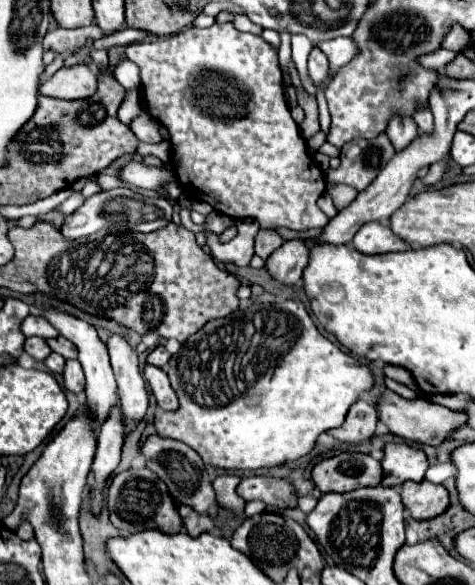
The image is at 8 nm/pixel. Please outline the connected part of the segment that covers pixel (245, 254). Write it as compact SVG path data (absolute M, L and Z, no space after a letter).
M246 219L246 221L236 221L236 227L238 227L238 235L228 243L220 243L218 237L210 231L204 233L214 261L246 267L254 255L254 235L258 233L260 225L256 221Z

